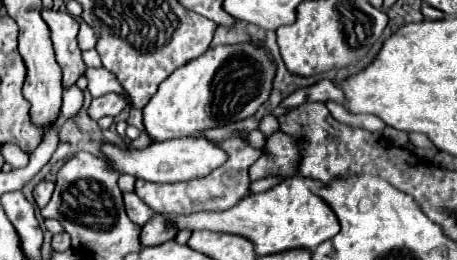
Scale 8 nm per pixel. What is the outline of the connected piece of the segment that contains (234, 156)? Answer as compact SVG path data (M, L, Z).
M241 138L213 140L213 142L219 144L221 148L225 148L227 162L221 164L219 168L215 168L215 172L211 172L209 176L203 176L199 180L175 182L175 184L155 184L155 182L147 182L147 180L137 180L133 192L145 204L149 204L149 208L155 210L157 214L191 214L191 212L201 212L201 210L219 212L219 210L227 210L227 208L235 206L239 200L249 196L249 186L251 186L249 168L253 162L259 160L261 150L253 148L251 144L247 144L247 140L241 140Z

